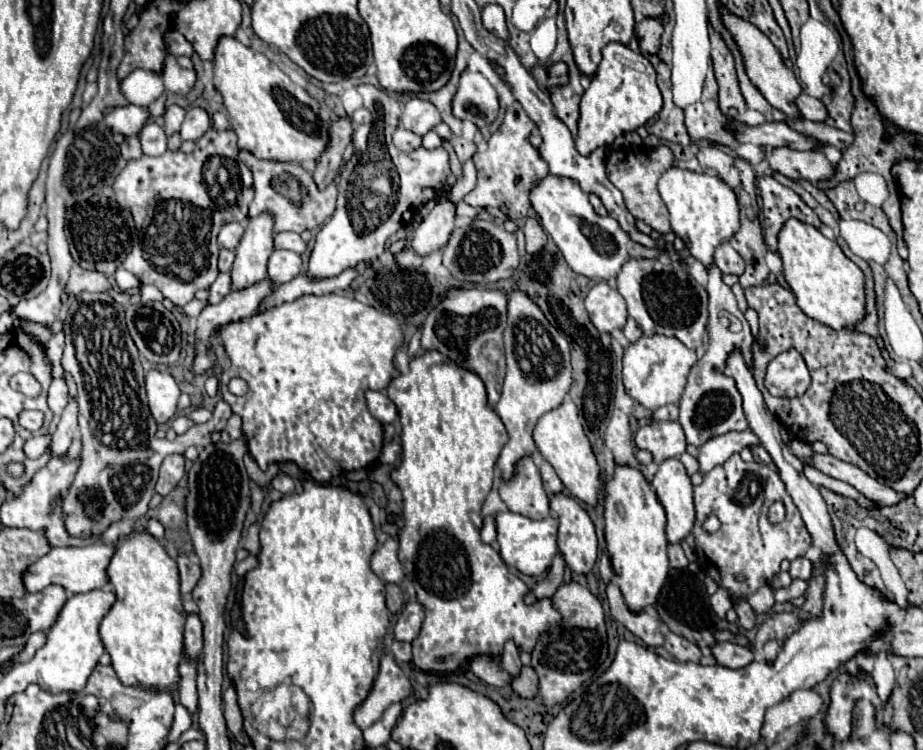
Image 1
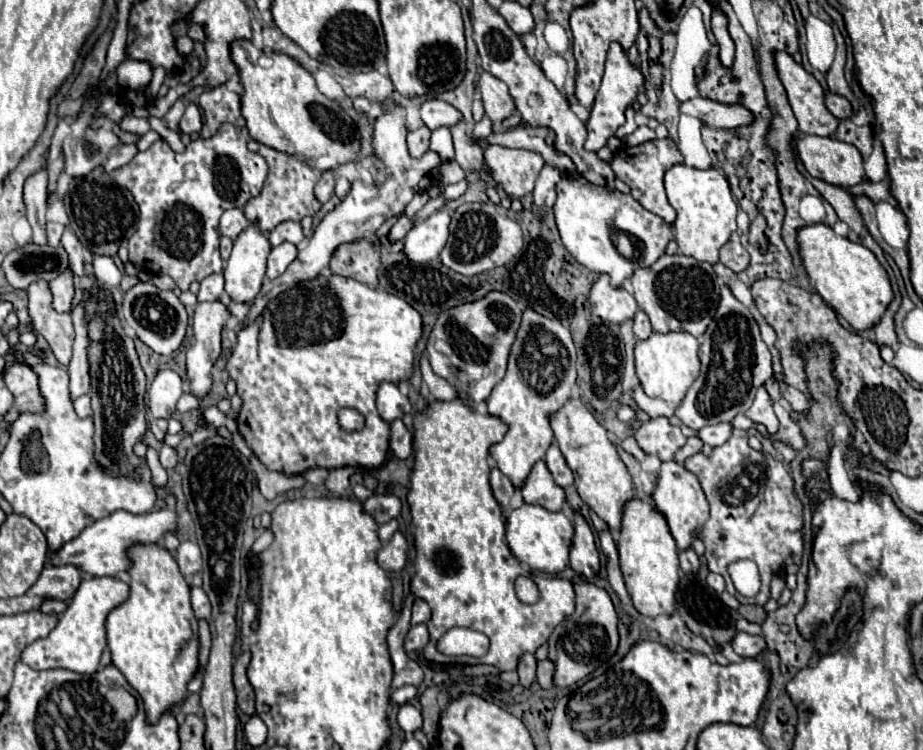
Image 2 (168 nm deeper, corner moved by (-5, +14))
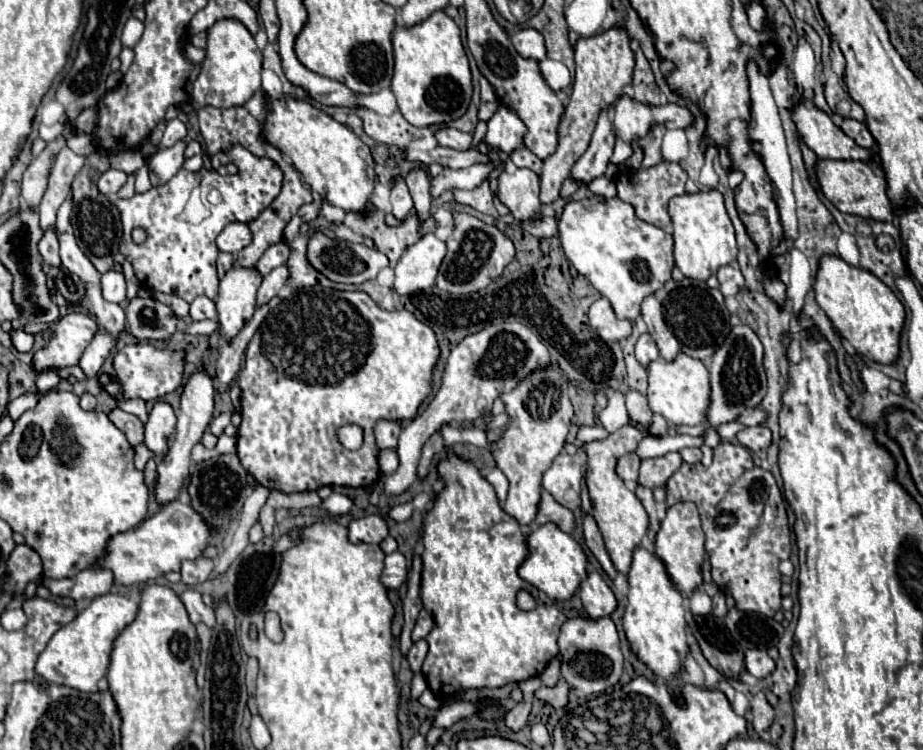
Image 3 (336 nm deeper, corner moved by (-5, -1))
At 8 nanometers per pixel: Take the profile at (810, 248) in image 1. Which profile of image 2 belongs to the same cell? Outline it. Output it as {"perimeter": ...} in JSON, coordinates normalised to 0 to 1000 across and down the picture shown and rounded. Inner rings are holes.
{"perimeter":[[[892,296],[863,304],[863,325],[881,387],[924,437],[937,440],[950,432],[954,416],[959,416],[961,405],[967,400],[967,387],[961,363],[950,349],[948,339],[920,317],[907,315]]]}

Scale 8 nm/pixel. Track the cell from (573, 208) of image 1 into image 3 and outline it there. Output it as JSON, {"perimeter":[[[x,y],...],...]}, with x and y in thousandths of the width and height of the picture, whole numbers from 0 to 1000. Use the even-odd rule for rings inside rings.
{"perimeter":[[[671,263],[658,268],[616,268],[606,292],[606,319],[614,345],[638,377],[662,401],[671,425],[688,428],[694,404],[727,372],[729,316],[720,305],[703,300]]]}

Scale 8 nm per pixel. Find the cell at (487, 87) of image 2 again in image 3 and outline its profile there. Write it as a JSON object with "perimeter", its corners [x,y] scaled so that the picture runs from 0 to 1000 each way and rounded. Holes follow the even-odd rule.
{"perimeter":[[[543,140],[538,151],[530,159],[530,175],[525,180],[525,191],[530,196],[541,196],[545,204],[554,207],[558,199],[567,193],[567,180],[569,180],[569,167],[551,143]]]}

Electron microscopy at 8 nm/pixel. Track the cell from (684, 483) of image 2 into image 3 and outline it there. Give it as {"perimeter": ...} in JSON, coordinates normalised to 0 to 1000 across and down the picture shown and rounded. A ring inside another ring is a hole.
{"perimeter":[[[733,671],[723,679],[723,689],[716,697],[710,721],[710,740],[720,751],[720,759],[729,775],[729,780],[740,791],[749,793],[753,785],[762,780],[759,753],[764,748],[764,713],[759,705],[759,692],[755,687],[755,676],[751,671]]]}

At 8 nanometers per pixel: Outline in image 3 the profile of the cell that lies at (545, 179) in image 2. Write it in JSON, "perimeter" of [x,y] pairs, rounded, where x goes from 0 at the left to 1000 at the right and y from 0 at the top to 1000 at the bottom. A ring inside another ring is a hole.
{"perimeter":[[[660,39],[645,49],[629,49],[623,60],[623,84],[625,92],[621,105],[621,124],[603,169],[603,199],[593,212],[588,212],[588,231],[586,231],[588,271],[599,271],[601,265],[606,265],[606,252],[610,241],[616,236],[619,220],[638,196],[649,151],[662,145],[666,135],[673,129],[673,119],[684,111],[688,76],[681,63],[681,47],[677,47],[677,41]]]}

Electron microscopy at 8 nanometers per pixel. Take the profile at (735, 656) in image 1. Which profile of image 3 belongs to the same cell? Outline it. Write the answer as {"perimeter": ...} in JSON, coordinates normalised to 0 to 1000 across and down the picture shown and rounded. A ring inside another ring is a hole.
{"perimeter":[[[811,865],[807,868],[807,889],[816,903],[827,905],[840,895],[840,881],[831,873],[831,868]]]}

